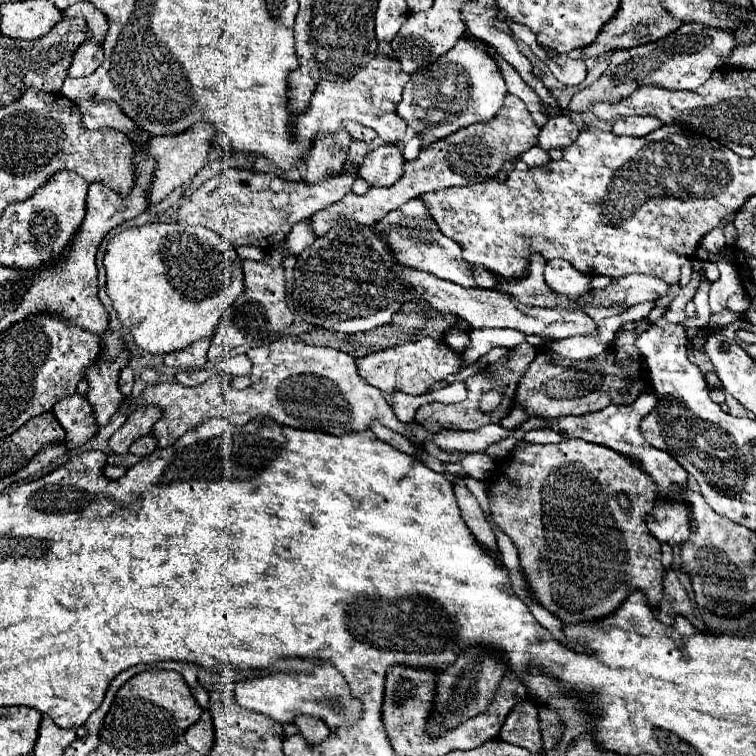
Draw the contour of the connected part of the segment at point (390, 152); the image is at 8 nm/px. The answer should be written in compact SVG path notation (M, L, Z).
M382 146L364 156L358 176L364 178L372 188L388 188L398 182L404 174L404 158L396 146Z

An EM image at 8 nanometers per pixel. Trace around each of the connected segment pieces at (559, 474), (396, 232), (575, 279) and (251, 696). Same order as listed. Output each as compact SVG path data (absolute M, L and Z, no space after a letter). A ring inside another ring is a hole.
M570 438L562 444L528 444L528 442L518 442L510 456L506 456L504 460L496 462L496 472L498 476L490 476L488 480L484 480L484 488L488 494L488 502L490 502L490 512L494 516L494 522L498 524L498 528L502 532L506 532L512 542L518 548L518 556L520 556L520 568L526 574L526 580L530 584L530 588L534 590L538 602L550 610L554 616L558 616L562 622L582 622L582 620L594 620L594 618L602 618L606 614L612 614L620 602L632 592L632 590L644 590L650 604L656 606L662 600L662 574L664 574L664 566L660 562L660 542L650 534L650 530L646 528L646 516L650 514L658 492L656 492L656 484L652 480L652 476L648 472L644 472L644 468L640 464L636 464L630 456L618 454L616 450L610 450L608 446L600 446L600 444L590 444L586 440L580 438ZM616 492L624 492L628 494L630 502L632 502L632 512L624 512L618 502L616 502Z
M420 198L410 200L410 202L406 202L406 206L400 206L398 210L386 214L372 228L386 242L386 246L392 250L394 258L402 266L412 268L412 270L424 270L442 280L450 280L450 282L456 282L462 286L476 286L474 278L472 278L472 268L466 266L466 262L462 260L460 246L454 244L450 238L446 238L438 230L438 226L434 226L434 220L430 218L430 214L426 214Z
M562 258L546 262L544 278L546 278L546 284L556 294L564 294L572 300L580 300L592 290L592 284L590 284L592 276L576 270L574 266L570 266L570 262Z
M330 664L316 666L314 676L306 674L270 674L264 678L244 680L236 684L236 700L240 706L264 714L278 724L292 722L298 714L308 714L320 718L334 732L340 726L356 726L362 718L362 702L352 696L350 686Z

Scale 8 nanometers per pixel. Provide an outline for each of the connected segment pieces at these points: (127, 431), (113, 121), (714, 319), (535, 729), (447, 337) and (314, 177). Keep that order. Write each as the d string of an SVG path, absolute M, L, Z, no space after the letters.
M142 406L142 408L134 410L126 418L124 426L120 430L116 430L112 434L112 438L108 440L110 450L114 454L126 454L128 446L134 440L138 440L138 438L142 438L142 436L152 432L152 426L158 422L158 418L160 418L160 410L154 408L154 406Z
M80 102L78 104L80 112L82 112L82 122L88 130L104 130L104 128L112 128L118 132L124 132L126 136L134 136L136 134L136 124L126 118L120 110L118 104L114 102L102 102L102 104L94 104L94 102Z
M726 308L726 310L722 310L722 312L710 316L707 328L712 331L717 331L732 324L732 322L736 322L736 320L744 320L744 314Z
M518 702L514 708L518 708L518 716L514 716L514 712L510 712L510 716L506 718L506 722L500 730L500 738L510 744L528 748L530 752L542 752L538 708L532 706L532 702Z
M456 324L450 326L446 330L446 334L444 334L444 342L450 346L452 352L462 356L468 350L468 346L470 346L470 328L464 330L464 328L456 326Z
M340 128L336 136L318 138L318 142L314 142L310 156L306 158L304 182L314 184L320 180L328 180L328 170L342 168L344 160L348 158L347 150L350 143L351 138L344 128Z

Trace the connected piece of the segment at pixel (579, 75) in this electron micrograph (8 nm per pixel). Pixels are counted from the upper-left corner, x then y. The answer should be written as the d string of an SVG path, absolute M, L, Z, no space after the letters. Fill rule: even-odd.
M558 56L556 60L548 62L550 72L564 84L564 86L578 86L586 78L586 66L582 60L574 60L568 56Z

